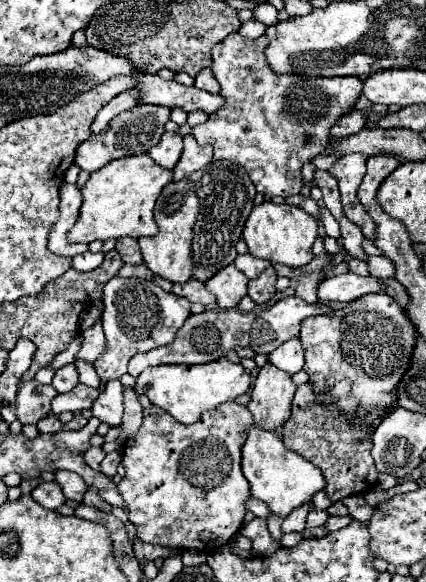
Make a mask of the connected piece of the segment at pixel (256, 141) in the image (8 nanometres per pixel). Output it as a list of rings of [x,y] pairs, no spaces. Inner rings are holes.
[[[232,33],[232,35],[224,37],[220,43],[216,43],[216,45],[212,47],[212,73],[214,73],[216,81],[220,83],[220,95],[224,97],[224,105],[222,105],[216,113],[212,113],[206,123],[194,127],[192,135],[194,135],[194,139],[196,139],[200,145],[212,145],[212,147],[214,147],[214,159],[228,159],[228,161],[240,165],[242,169],[246,169],[246,173],[250,175],[250,179],[252,179],[252,183],[254,183],[254,187],[256,187],[258,193],[270,195],[270,197],[272,197],[272,195],[288,197],[288,195],[298,195],[300,189],[304,187],[304,181],[302,181],[302,167],[304,167],[306,163],[310,163],[314,157],[318,157],[318,155],[326,149],[326,145],[330,143],[330,127],[332,127],[340,117],[344,117],[346,113],[350,113],[350,111],[354,109],[354,105],[356,105],[356,101],[360,99],[360,93],[362,93],[362,81],[360,81],[358,77],[304,77],[304,75],[282,75],[282,73],[276,73],[276,71],[272,71],[272,67],[268,65],[266,57],[264,57],[266,45],[268,45],[268,37],[264,37],[264,35],[262,35],[260,39],[256,39],[256,41],[248,41],[248,39],[244,39],[242,35]],[[310,129],[322,129],[322,139],[320,139],[320,137],[312,137]]]

